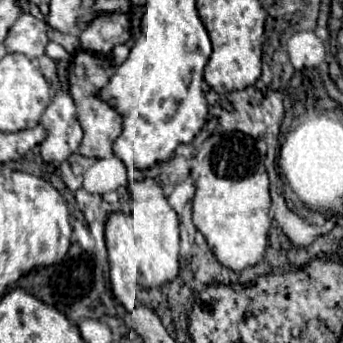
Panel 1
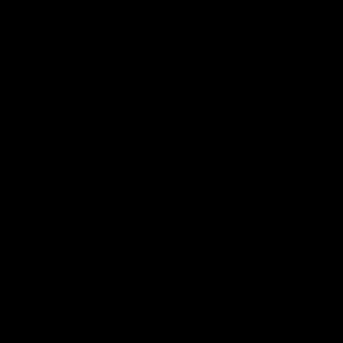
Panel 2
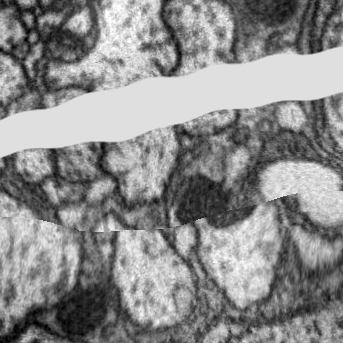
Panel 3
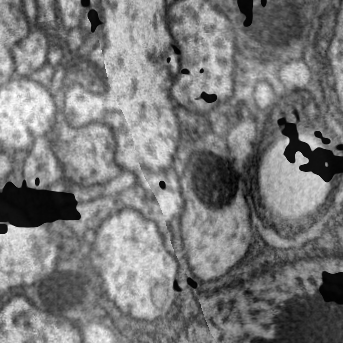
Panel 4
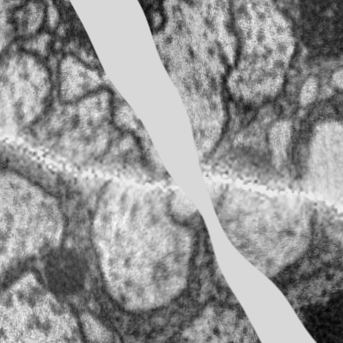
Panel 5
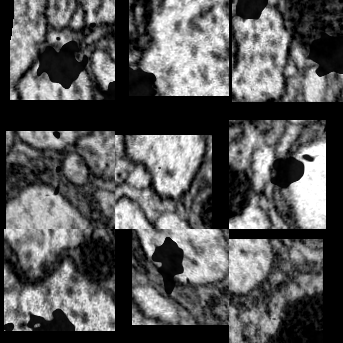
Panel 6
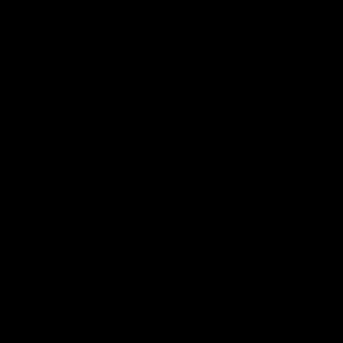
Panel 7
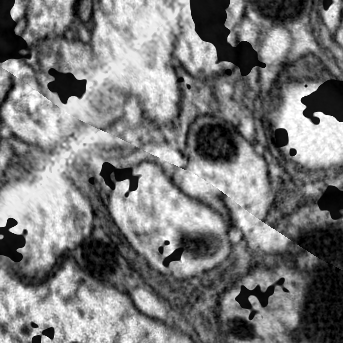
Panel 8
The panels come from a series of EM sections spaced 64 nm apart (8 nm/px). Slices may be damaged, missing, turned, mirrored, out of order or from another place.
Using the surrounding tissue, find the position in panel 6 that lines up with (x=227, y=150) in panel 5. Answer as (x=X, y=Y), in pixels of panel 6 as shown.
(x=204, y=186)

